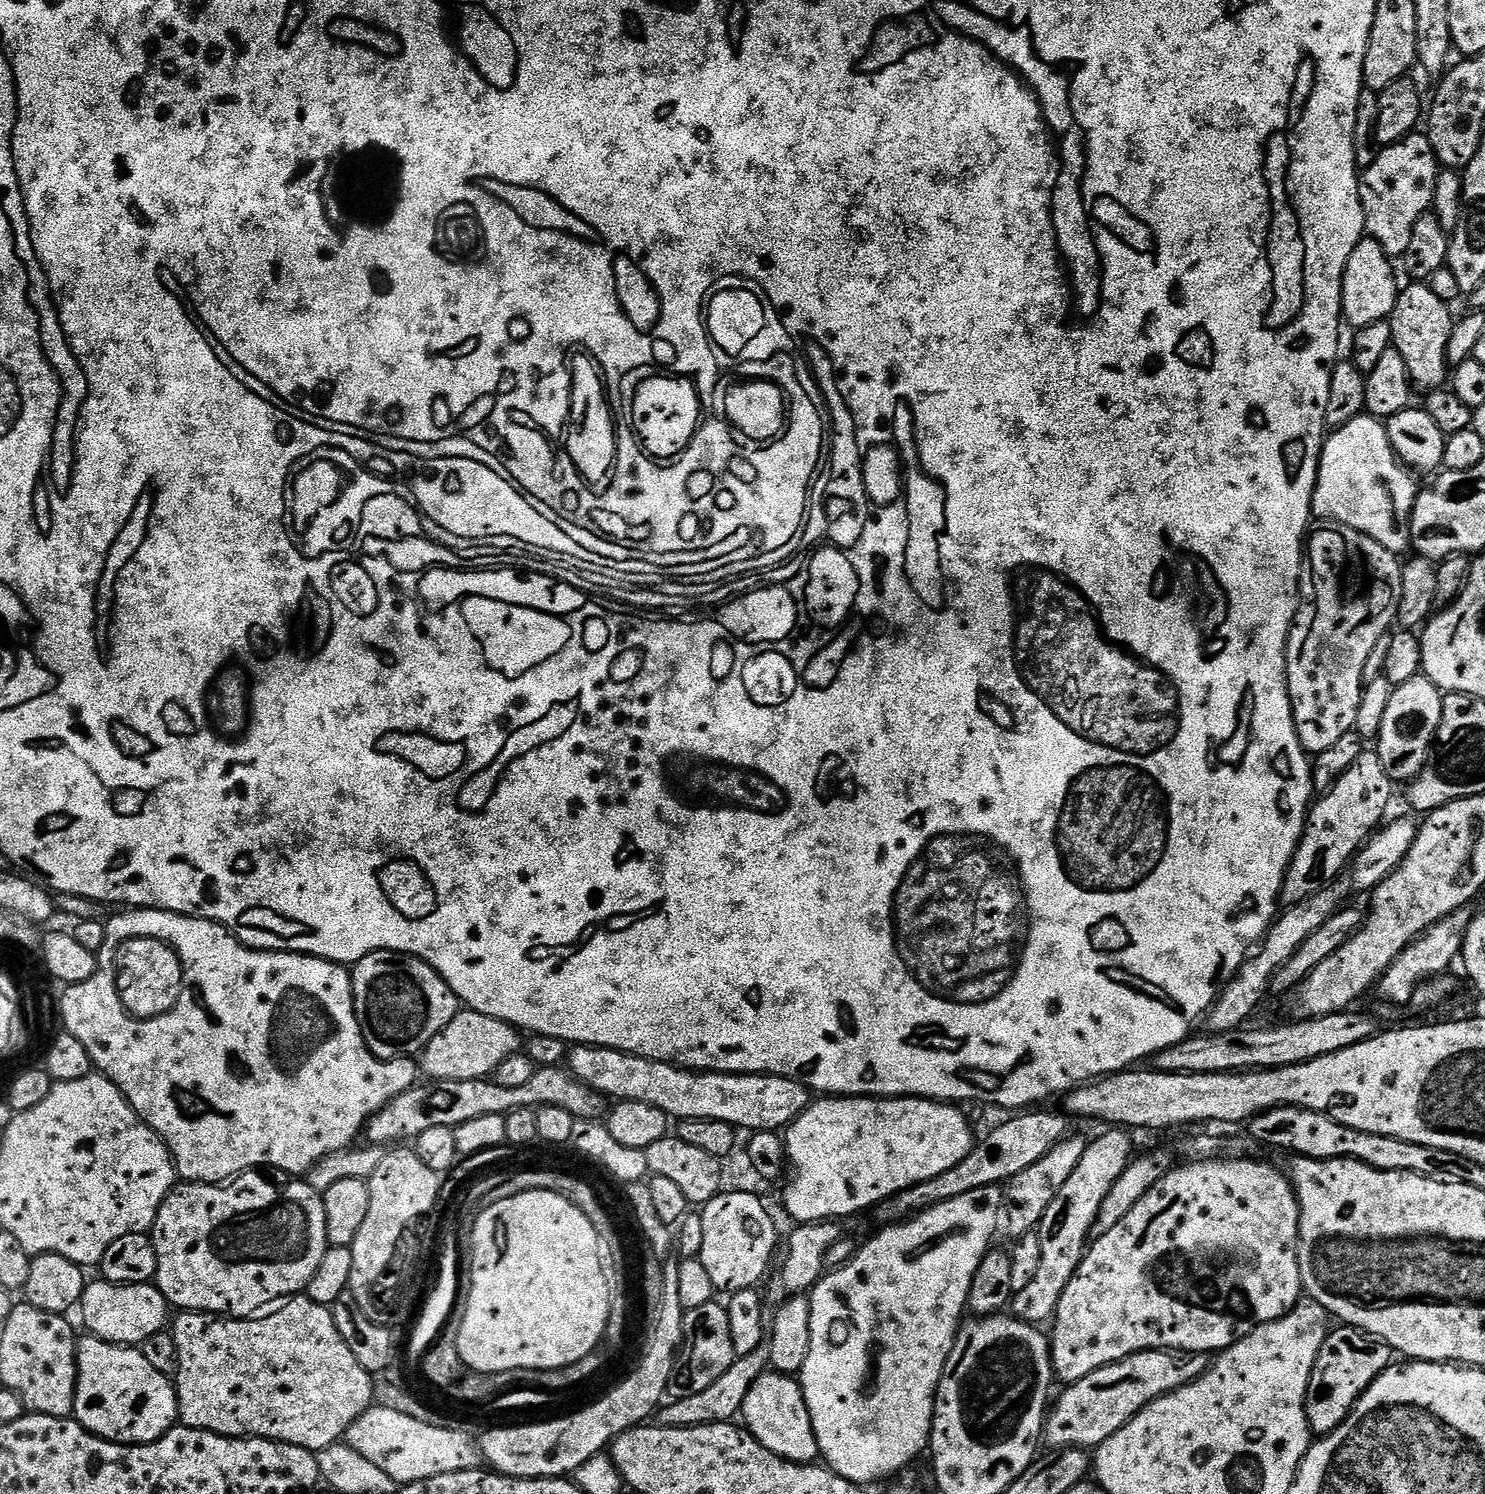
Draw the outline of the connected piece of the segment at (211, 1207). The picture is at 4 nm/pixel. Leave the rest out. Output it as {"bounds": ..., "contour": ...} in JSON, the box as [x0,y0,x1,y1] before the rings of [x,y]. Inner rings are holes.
{"bounds":[150,1170,330,1318],"contour":[[[253,1170],[241,1172],[239,1176],[223,1186],[219,1184],[189,1184],[184,1182],[173,1188],[172,1193],[162,1202],[150,1233],[154,1242],[154,1250],[158,1254],[158,1270],[156,1271],[154,1283],[161,1294],[167,1298],[169,1305],[173,1309],[206,1312],[221,1318],[252,1318],[261,1310],[275,1305],[285,1298],[291,1298],[303,1293],[307,1289],[310,1278],[314,1278],[314,1270],[318,1270],[318,1265],[322,1262],[322,1258],[330,1246],[326,1238],[324,1197],[319,1191],[315,1192],[310,1185],[303,1184],[305,1182],[303,1179],[292,1178],[287,1181],[289,1184],[275,1184],[268,1176],[271,1175],[265,1174],[260,1170]]]}

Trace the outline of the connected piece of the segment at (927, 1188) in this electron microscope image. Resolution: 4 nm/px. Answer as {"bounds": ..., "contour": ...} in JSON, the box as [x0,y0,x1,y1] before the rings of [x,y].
{"bounds":[878,1110,1070,1222],"contour":[[[1024,1110],[1013,1120],[1000,1124],[984,1141],[973,1143],[970,1154],[954,1166],[946,1174],[938,1174],[938,1178],[930,1178],[921,1184],[910,1186],[896,1197],[879,1205],[878,1213],[884,1222],[896,1222],[909,1219],[938,1206],[942,1202],[950,1202],[950,1198],[958,1198],[962,1194],[970,1194],[970,1190],[978,1190],[991,1184],[1000,1186],[1013,1180],[1022,1170],[1034,1166],[1040,1158],[1050,1154],[1058,1142],[1062,1142],[1070,1134],[1069,1117],[1063,1111],[1040,1112],[1044,1110]]]}

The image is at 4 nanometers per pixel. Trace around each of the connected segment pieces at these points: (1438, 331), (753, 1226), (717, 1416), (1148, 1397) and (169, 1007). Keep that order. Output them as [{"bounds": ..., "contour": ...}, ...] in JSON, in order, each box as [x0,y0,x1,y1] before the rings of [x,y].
[{"bounds":[1391,282,1454,394],"contour":[[[1412,282],[1409,288],[1399,289],[1396,305],[1391,314],[1392,347],[1402,354],[1410,378],[1421,393],[1427,394],[1443,388],[1450,380],[1448,347],[1454,323],[1449,301],[1438,298],[1431,286],[1424,282]]]},{"bounds":[699,1193,776,1294],"contour":[[[724,1193],[715,1196],[711,1202],[703,1205],[702,1218],[703,1241],[699,1259],[710,1273],[710,1282],[714,1282],[717,1293],[731,1294],[747,1288],[756,1288],[769,1275],[772,1255],[776,1252],[776,1224],[768,1213],[765,1201],[761,1197],[748,1193]]]},{"bounds":[658,1346,770,1428],"contour":[[[762,1346],[754,1350],[754,1354],[746,1354],[734,1361],[730,1370],[714,1382],[714,1386],[706,1386],[699,1394],[693,1394],[691,1398],[672,1400],[665,1403],[658,1412],[658,1424],[661,1428],[693,1428],[694,1426],[706,1426],[707,1424],[726,1424],[735,1421],[740,1416],[742,1406],[746,1402],[746,1394],[750,1394],[750,1386],[758,1382],[763,1372],[770,1368],[770,1350]]]},{"bounds":[1043,1352,1210,1450],"contour":[[[1139,1352],[1086,1374],[1055,1397],[1044,1422],[1043,1439],[1052,1450],[1083,1448],[1095,1450],[1122,1426],[1126,1426],[1150,1402],[1192,1383],[1204,1375],[1210,1360],[1203,1352]]]},{"bounds":[112,936,188,1024],"contour":[[[124,936],[112,948],[112,992],[116,992],[120,1012],[132,1024],[152,1024],[152,1020],[172,1016],[180,1008],[184,992],[188,992],[188,972],[184,972],[180,948],[172,940],[164,940],[164,936]]]}]

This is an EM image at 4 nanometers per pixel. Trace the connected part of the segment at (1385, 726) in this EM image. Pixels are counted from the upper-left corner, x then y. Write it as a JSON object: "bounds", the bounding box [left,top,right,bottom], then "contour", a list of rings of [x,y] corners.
{"bounds":[1374,674,1444,782],"contour":[[[1423,674],[1393,687],[1386,718],[1382,718],[1382,730],[1374,741],[1374,750],[1382,758],[1382,766],[1386,766],[1386,774],[1391,780],[1411,782],[1424,769],[1436,743],[1443,709],[1444,696],[1440,689]]]}

